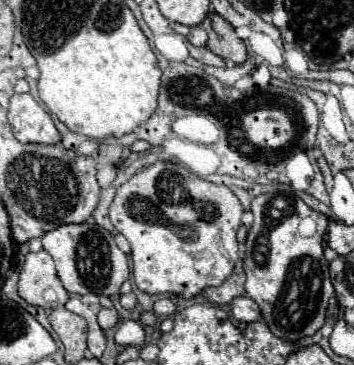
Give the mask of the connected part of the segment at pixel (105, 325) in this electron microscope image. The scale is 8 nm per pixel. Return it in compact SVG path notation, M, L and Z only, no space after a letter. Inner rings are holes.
M114 306L112 308L102 308L100 314L98 314L98 324L102 326L102 330L108 330L108 328L116 326L118 324L118 312L116 312L116 308Z

